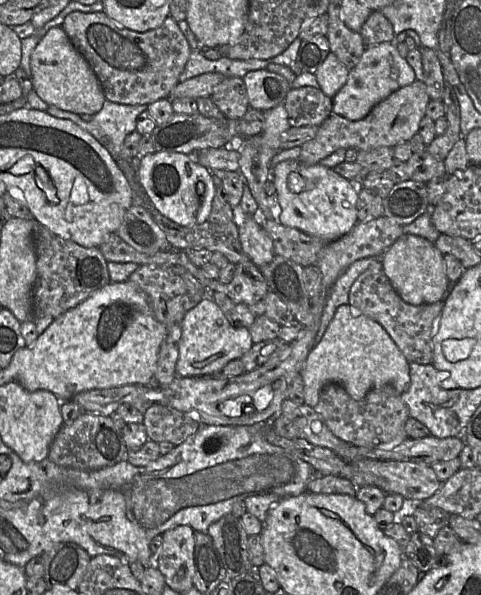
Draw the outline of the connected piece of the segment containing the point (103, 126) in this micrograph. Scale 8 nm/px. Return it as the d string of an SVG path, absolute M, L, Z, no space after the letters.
M108 99L100 111L93 114L91 120L82 119L81 115L61 110L50 105L47 112L57 118L68 119L92 134L112 155L114 160L123 157L125 137L136 130L140 113L147 110L148 104L122 104Z

